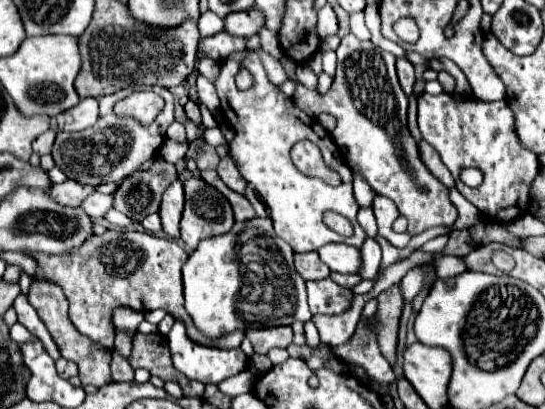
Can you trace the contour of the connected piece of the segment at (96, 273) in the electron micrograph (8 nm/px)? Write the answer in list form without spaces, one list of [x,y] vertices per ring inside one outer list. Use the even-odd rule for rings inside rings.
[[[109,230],[103,236],[91,236],[73,256],[55,258],[49,254],[33,254],[41,264],[35,278],[47,278],[59,282],[69,300],[69,318],[79,324],[81,332],[103,348],[113,348],[115,330],[111,326],[111,306],[131,306],[139,312],[163,308],[181,320],[187,328],[187,336],[195,344],[213,348],[235,348],[241,344],[243,334],[227,334],[223,338],[207,338],[195,330],[191,316],[183,308],[183,282],[181,268],[187,262],[187,252],[167,238],[157,238],[147,232],[135,230]],[[133,270],[133,274],[131,274]]]

